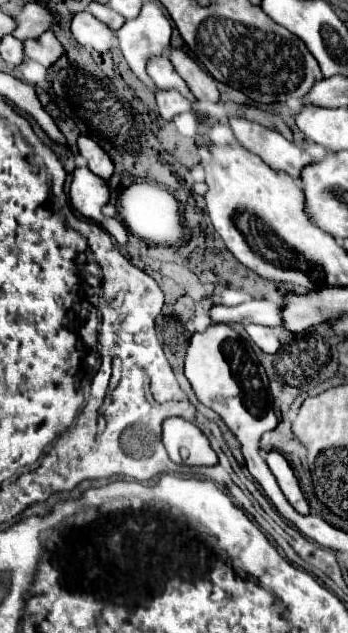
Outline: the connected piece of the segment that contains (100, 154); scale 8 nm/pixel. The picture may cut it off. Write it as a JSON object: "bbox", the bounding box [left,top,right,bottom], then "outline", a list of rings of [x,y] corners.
{"bbox":[79,135,115,179],"outline":[[[81,135],[79,137],[79,153],[85,157],[87,161],[87,167],[99,175],[101,179],[111,179],[115,167],[113,167],[113,161],[109,159],[109,155],[91,139],[91,137],[85,137]]]}

